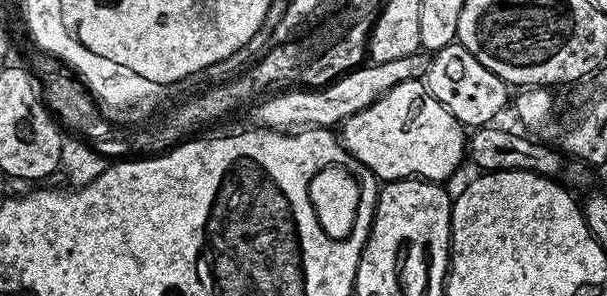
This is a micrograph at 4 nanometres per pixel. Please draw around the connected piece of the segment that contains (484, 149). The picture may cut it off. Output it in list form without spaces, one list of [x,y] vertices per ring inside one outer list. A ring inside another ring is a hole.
[[[486,126],[484,128],[472,129],[471,135],[467,140],[467,156],[471,161],[478,164],[482,173],[490,172],[537,172],[541,176],[548,176],[551,180],[564,181],[566,185],[585,184],[589,180],[588,163],[576,158],[566,157],[560,151],[556,152],[553,148],[548,148],[545,144],[540,144],[537,138],[530,138],[528,135],[520,136],[517,132],[508,132],[505,128],[498,126]],[[533,139],[533,140],[528,140]],[[562,176],[562,177],[561,177]]]

